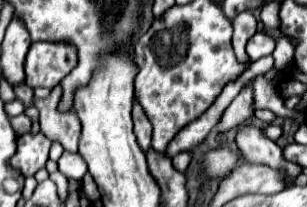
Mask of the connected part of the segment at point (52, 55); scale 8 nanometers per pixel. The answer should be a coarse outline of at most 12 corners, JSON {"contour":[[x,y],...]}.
{"contour":[[32,43],[28,87],[56,87],[74,67],[68,43]]}

